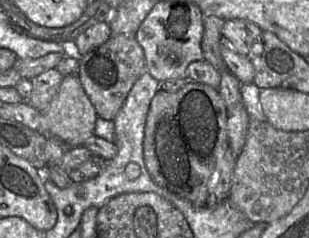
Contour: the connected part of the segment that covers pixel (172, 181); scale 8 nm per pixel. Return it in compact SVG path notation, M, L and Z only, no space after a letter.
M191 80L176 92L160 88L150 104L143 143L144 161L152 180L192 205L205 207L212 193L211 178L225 152L231 148L227 120L227 106L218 89Z

